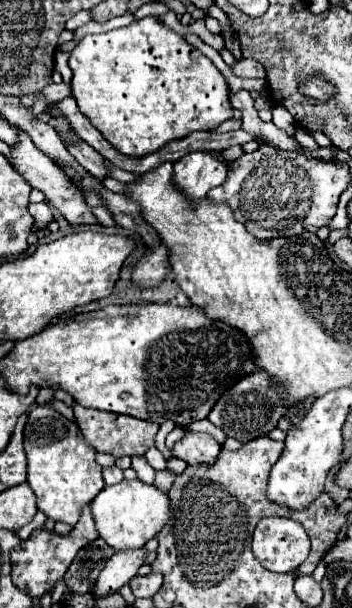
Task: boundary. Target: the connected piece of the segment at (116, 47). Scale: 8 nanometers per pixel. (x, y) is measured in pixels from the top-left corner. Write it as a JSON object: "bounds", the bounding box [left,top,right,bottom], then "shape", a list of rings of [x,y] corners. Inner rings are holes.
{"bounds":[69,18,233,158],"shape":[[[157,18],[135,20],[127,28],[85,36],[71,52],[69,68],[73,70],[73,98],[89,122],[121,154],[141,158],[161,150],[171,140],[181,140],[197,130],[215,130],[221,122],[233,118],[229,86],[215,64],[185,42],[183,36],[163,26]]]}

